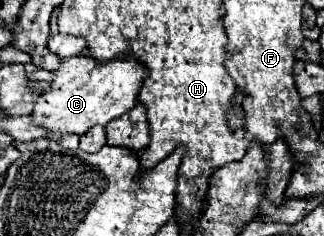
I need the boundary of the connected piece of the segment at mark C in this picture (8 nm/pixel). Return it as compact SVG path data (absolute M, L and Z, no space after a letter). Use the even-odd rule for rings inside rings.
M81 52L79 56L65 58L61 68L55 72L55 82L49 92L39 96L33 108L33 120L37 126L47 128L47 136L81 136L95 124L107 124L121 114L129 112L137 104L139 88L147 78L147 68L135 60L135 56L117 56L115 60L97 62L91 54ZM135 82L135 88L131 86Z

